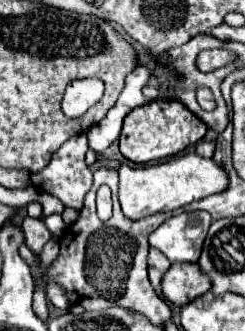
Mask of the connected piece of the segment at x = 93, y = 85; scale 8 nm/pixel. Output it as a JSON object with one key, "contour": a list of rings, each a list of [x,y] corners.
{"contour":[[[84,78],[74,80],[68,84],[64,100],[62,100],[62,112],[66,116],[82,116],[90,106],[94,106],[104,92],[104,84],[98,78]]]}

